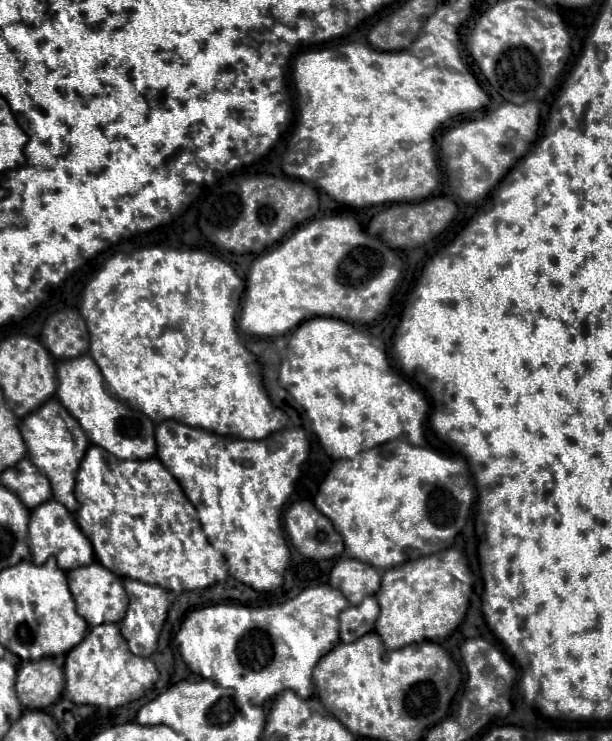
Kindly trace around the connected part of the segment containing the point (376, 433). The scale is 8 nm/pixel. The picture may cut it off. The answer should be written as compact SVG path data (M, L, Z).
M314 317L304 321L288 341L286 359L280 367L280 385L306 409L314 433L332 459L332 467L337 460L352 461L360 452L400 437L408 439L414 446L425 444L423 421L430 410L428 399L420 391L414 391L413 385L392 369L380 339L346 321L334 317Z

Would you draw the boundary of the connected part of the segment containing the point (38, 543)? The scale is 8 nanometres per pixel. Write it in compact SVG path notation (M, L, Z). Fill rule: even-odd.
M50 499L48 503L42 503L40 507L32 509L28 545L30 545L30 551L32 551L32 561L36 565L44 565L48 561L48 557L56 557L58 567L62 571L70 571L70 569L84 567L84 565L94 561L92 543L88 543L88 537L80 531L78 523L70 515L70 511L54 499Z

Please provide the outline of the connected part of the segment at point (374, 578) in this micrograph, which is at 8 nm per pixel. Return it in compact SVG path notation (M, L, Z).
M342 557L330 573L330 585L340 589L350 605L360 605L362 599L380 589L380 571L362 561Z

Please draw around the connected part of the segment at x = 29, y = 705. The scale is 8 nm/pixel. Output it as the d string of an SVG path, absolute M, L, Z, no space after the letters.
M50 657L26 661L18 667L16 693L26 709L46 709L60 699L64 671Z

